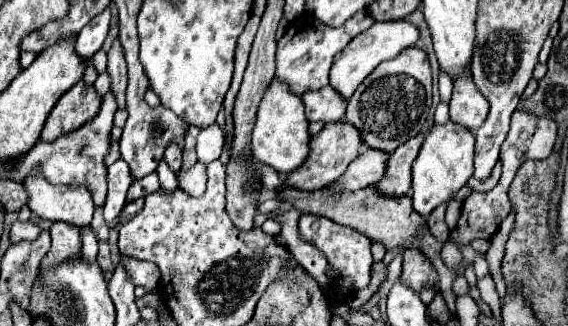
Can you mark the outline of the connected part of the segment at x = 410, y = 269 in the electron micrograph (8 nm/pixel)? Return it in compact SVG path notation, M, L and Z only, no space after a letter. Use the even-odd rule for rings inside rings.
M408 247L404 251L402 277L420 295L420 299L424 303L430 303L440 291L436 269L434 269L430 257L418 247Z

